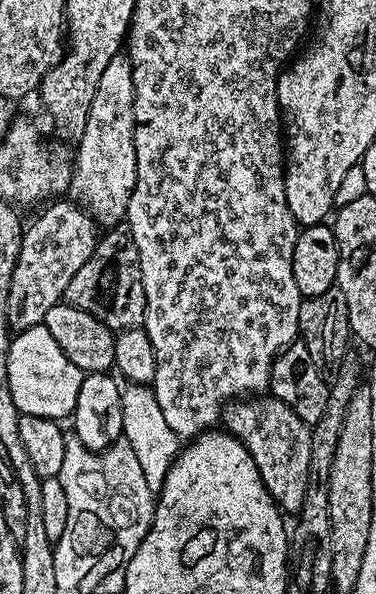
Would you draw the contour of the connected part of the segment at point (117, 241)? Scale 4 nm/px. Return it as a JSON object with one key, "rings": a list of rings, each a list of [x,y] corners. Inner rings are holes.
{"rings":[[[120,225],[105,230],[97,238],[89,260],[74,273],[63,298],[70,305],[90,313],[90,317],[98,317],[98,321],[114,333],[141,326],[146,313],[146,289],[142,285],[140,254],[132,232]]]}

